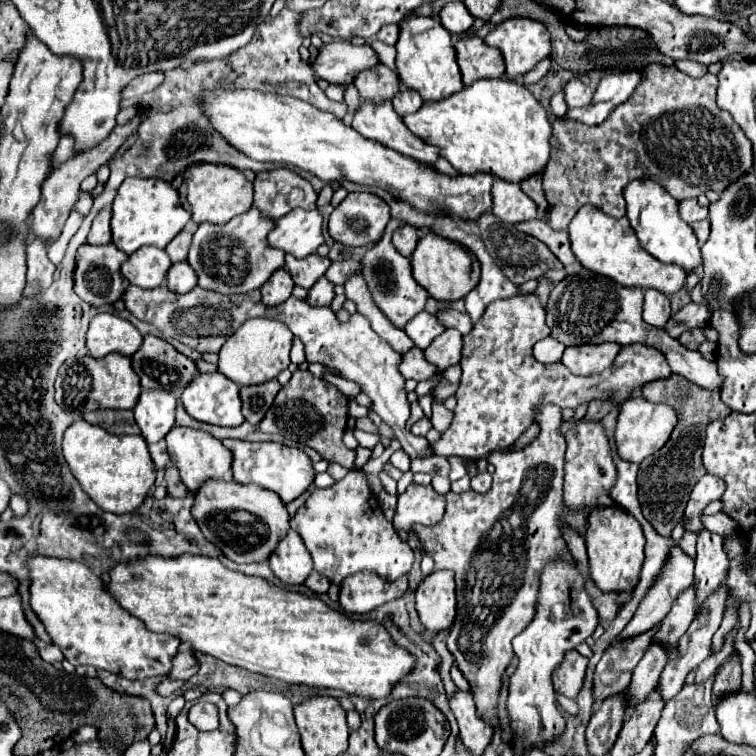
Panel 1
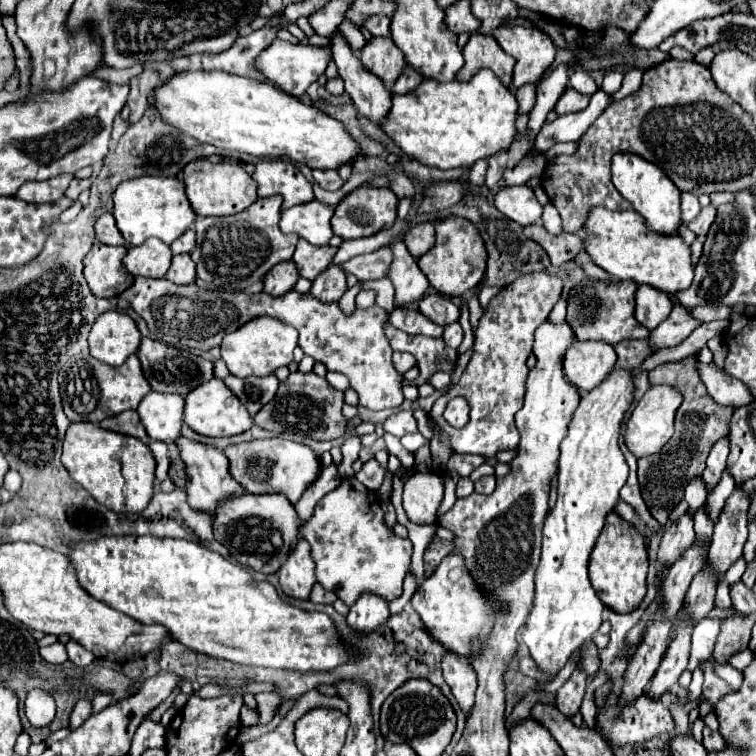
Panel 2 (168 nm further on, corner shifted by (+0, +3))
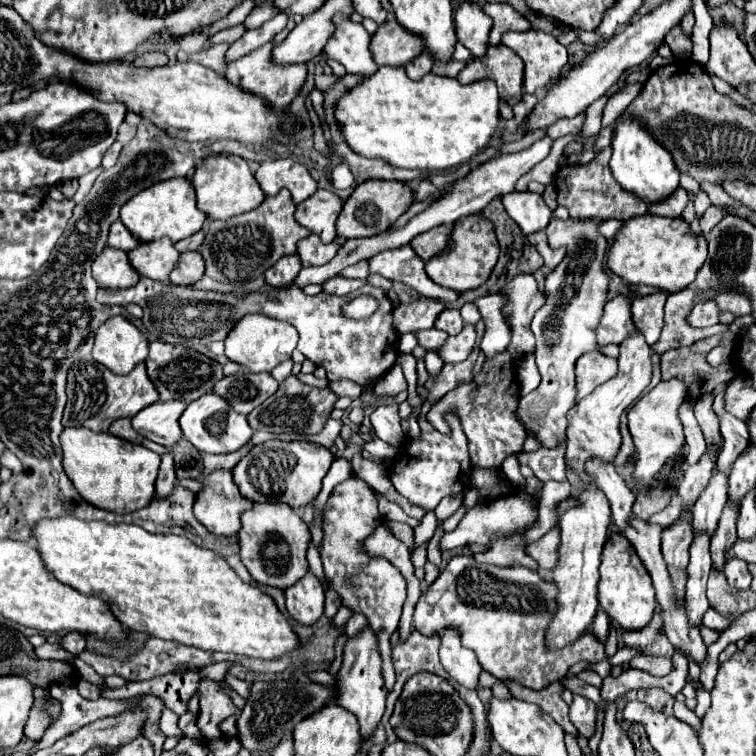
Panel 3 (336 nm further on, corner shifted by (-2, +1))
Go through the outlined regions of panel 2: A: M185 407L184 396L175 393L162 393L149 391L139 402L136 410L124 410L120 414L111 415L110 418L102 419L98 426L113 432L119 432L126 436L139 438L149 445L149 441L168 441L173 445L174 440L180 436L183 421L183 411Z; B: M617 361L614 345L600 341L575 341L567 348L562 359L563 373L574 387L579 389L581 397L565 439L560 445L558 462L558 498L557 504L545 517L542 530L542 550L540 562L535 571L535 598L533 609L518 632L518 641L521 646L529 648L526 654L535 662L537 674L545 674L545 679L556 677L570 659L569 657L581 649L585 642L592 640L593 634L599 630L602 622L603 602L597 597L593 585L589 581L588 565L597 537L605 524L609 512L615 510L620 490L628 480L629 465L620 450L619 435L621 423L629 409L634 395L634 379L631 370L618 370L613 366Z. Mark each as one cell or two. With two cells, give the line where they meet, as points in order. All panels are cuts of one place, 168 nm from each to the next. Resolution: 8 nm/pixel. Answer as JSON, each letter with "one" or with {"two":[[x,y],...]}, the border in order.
{"A":{"two":[[136,410],[138,420],[150,439]]},"B":{"two":[[613,370],[594,388],[581,393]]}}

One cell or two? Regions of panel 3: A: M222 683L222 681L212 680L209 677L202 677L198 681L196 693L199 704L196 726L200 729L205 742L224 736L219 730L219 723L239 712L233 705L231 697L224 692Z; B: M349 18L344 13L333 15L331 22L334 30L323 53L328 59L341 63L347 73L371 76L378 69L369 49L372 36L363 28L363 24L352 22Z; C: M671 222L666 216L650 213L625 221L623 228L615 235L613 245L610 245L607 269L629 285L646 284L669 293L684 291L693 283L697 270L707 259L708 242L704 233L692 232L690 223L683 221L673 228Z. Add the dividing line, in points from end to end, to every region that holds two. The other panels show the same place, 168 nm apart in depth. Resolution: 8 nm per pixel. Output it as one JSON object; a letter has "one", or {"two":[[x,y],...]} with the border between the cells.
{"A":"one","B":"one","C":"one"}

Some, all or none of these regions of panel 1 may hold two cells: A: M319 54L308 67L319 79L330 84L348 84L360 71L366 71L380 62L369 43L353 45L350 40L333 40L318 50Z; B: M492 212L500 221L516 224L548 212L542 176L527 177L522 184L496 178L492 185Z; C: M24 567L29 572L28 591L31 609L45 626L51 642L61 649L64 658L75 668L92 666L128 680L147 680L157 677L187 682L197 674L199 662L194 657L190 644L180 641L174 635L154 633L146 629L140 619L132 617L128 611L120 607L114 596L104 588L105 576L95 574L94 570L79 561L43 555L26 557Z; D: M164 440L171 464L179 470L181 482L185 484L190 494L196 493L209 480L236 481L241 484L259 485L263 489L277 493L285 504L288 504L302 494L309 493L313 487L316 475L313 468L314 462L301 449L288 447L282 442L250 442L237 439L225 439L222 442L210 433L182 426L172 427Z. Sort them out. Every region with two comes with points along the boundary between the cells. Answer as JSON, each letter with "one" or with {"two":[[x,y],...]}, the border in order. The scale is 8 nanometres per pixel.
{"A":"one","B":{"two":[[520,184],[520,188],[535,203],[539,214]]},"C":{"two":[[181,641],[177,647],[177,652],[171,660],[171,668],[165,675],[166,677]]},"D":{"two":[[222,442],[231,452],[231,472],[234,480]]}}

